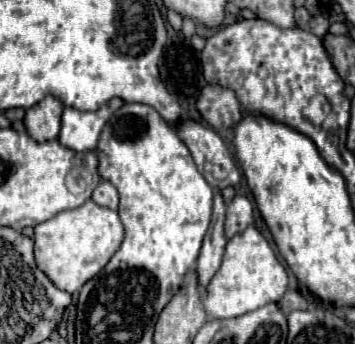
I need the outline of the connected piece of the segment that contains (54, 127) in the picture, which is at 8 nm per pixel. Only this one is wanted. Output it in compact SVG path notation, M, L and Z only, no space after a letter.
M47 95L43 101L27 109L23 119L27 133L39 143L57 139L61 129L61 113L63 113L63 103L57 97Z

